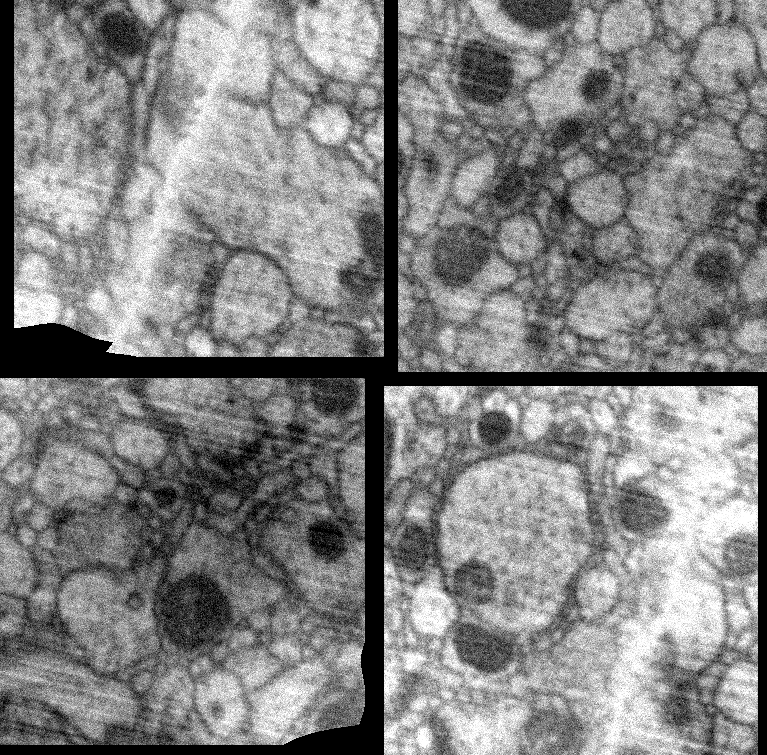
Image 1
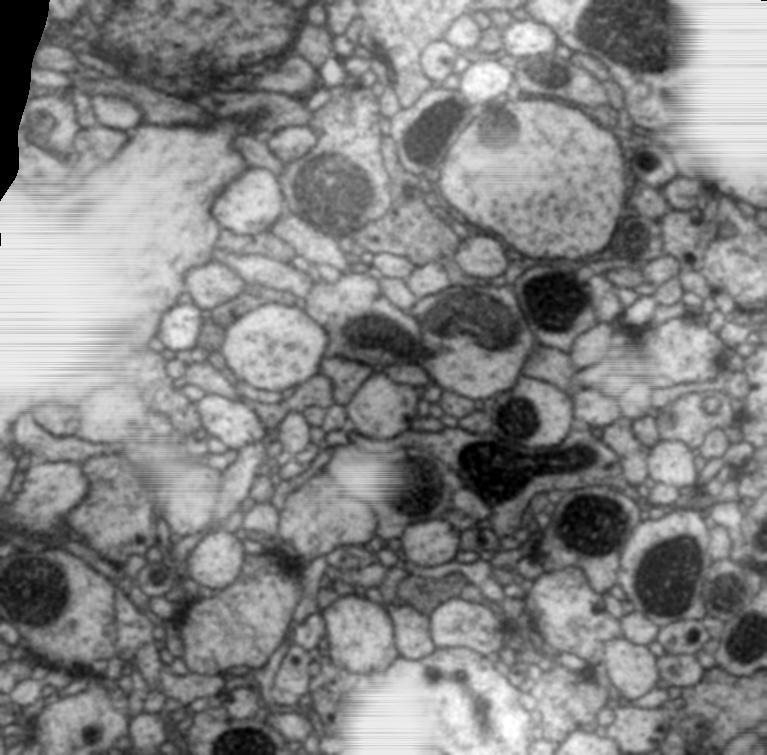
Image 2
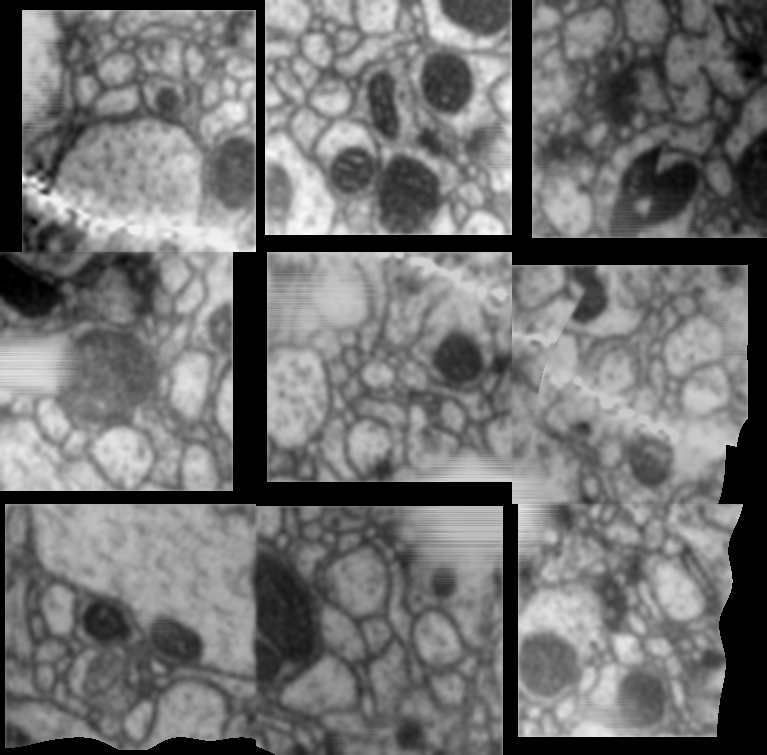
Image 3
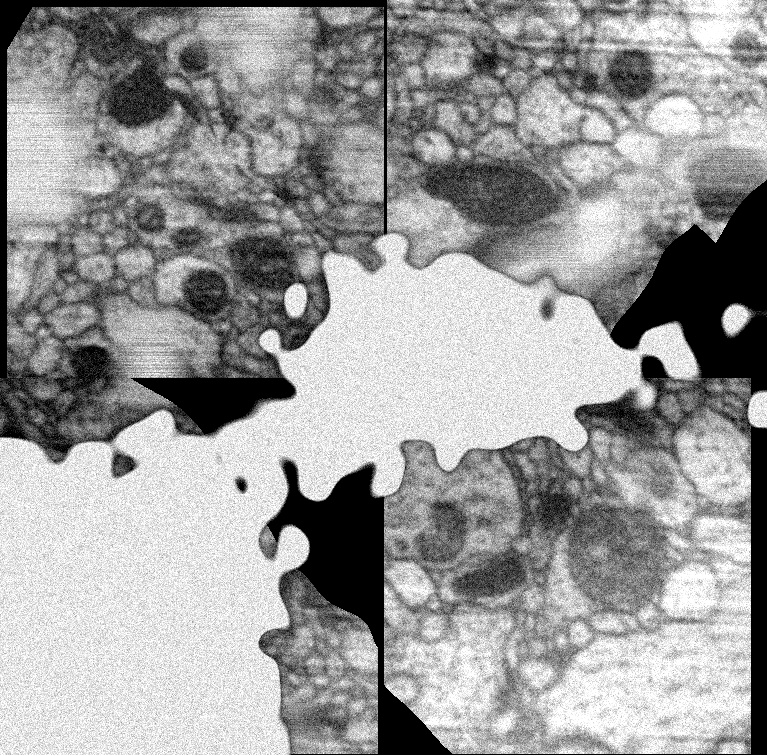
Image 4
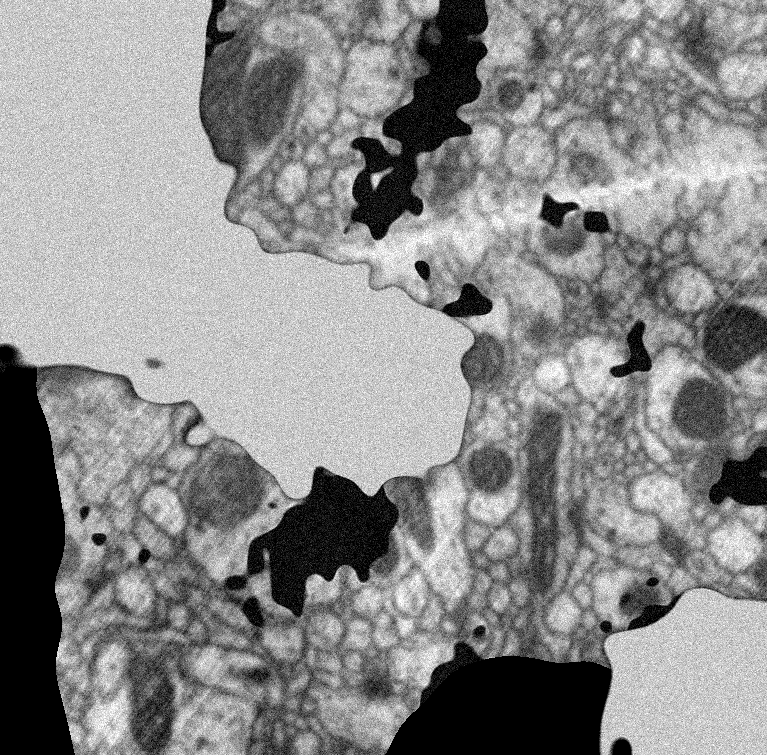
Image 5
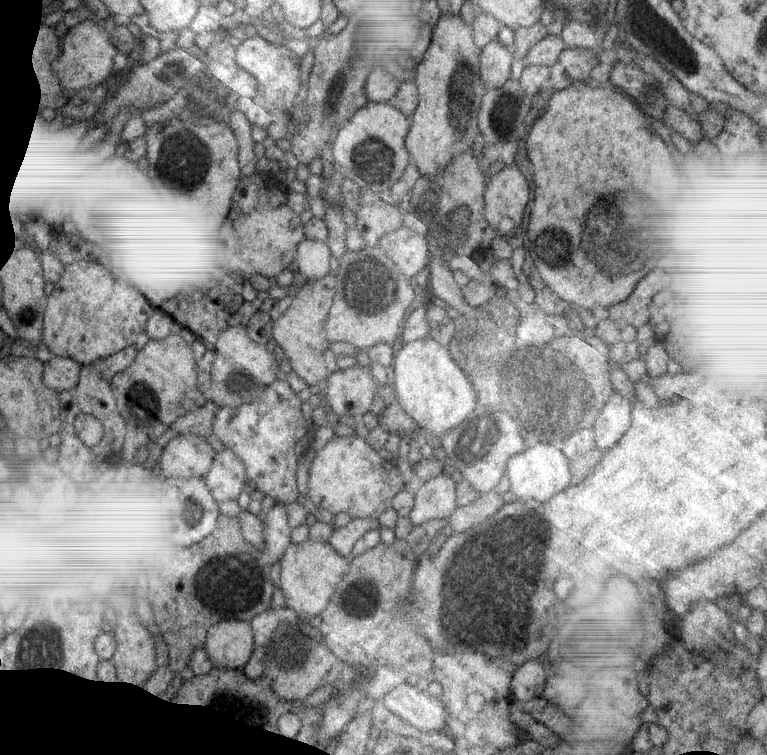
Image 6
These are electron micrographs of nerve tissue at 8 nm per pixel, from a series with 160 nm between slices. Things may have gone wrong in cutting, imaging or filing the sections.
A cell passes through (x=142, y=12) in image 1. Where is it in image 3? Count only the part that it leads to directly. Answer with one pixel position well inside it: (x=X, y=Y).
(x=55, y=426)

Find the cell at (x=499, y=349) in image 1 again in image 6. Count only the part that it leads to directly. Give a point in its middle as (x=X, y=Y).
(x=242, y=370)

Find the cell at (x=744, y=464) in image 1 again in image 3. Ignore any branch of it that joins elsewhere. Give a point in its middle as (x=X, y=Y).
(x=370, y=50)

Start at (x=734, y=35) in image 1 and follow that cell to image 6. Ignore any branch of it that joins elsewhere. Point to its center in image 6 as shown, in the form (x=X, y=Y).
(x=88, y=58)

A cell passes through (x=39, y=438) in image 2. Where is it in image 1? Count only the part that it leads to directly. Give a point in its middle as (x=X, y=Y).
(x=40, y=603)

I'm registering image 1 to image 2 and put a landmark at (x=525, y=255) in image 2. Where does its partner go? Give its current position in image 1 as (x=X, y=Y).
(x=595, y=541)

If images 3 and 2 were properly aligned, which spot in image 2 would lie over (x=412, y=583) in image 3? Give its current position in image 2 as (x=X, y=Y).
(x=105, y=471)

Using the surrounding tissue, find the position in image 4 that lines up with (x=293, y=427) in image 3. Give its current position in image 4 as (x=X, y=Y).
(x=391, y=104)

